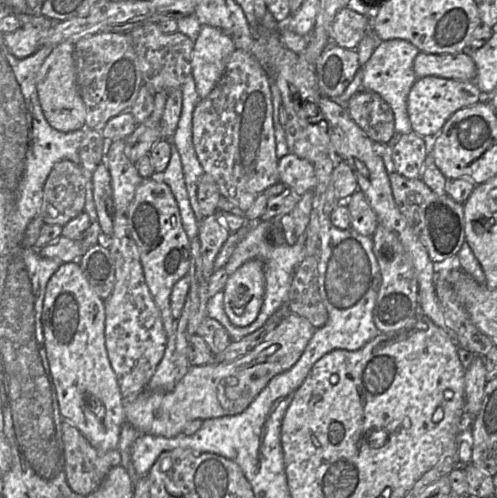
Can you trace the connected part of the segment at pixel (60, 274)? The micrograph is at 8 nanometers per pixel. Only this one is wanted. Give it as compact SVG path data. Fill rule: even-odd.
M78 261L62 263L49 279L43 302L41 322L44 348L63 420L75 426L98 450L117 449L121 429L126 422L124 410L126 401L121 394L105 346L105 301L94 292L83 275ZM88 398L103 404L105 415L102 418L97 417L91 411Z

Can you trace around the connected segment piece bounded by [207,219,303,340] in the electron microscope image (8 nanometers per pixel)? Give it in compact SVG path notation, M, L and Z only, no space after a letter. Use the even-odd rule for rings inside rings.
M278 219L277 221L259 220L257 225L237 245L229 261L224 266L228 276L230 276L247 261L258 259L264 264L265 293L263 303L257 318L251 324L245 327L239 327L230 322L224 310L223 290L218 291L208 300L207 316L218 321L227 330L232 340L240 339L253 333L264 325L271 315L282 309L287 304L288 292L295 273L295 261L301 262L303 260L303 258L300 258L300 255L296 255L296 253L301 253L302 249L297 248L299 243L296 243L296 245L275 245L274 242L286 244L282 228L278 225Z

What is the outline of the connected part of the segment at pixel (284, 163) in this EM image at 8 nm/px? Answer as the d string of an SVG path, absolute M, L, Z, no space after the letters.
M287 154L278 160L279 181L290 187L297 196L314 191L317 177L313 164L295 154Z

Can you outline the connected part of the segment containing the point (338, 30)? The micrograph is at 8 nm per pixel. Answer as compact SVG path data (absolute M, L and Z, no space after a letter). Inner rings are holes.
M349 8L340 10L330 27L330 41L345 49L356 49L368 31L368 17Z

